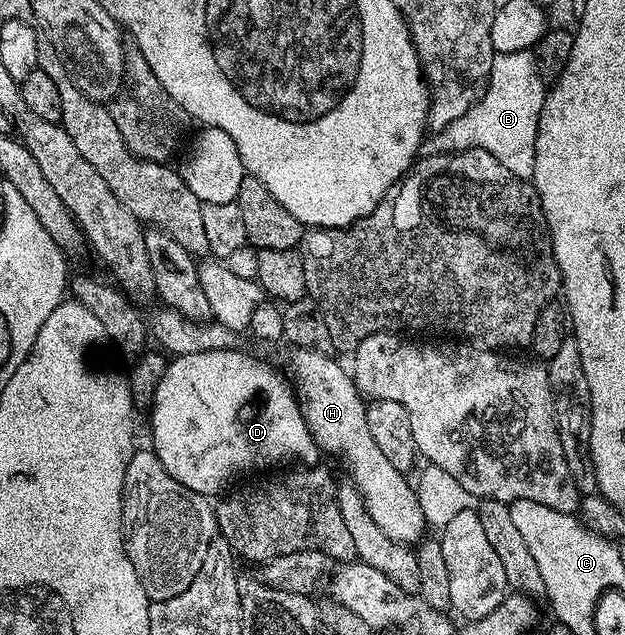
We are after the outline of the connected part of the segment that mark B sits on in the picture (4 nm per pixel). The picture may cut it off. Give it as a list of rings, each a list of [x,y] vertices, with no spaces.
[[[531,50],[512,54],[496,54],[491,65],[487,91],[465,112],[438,131],[436,138],[425,142],[427,154],[460,154],[466,150],[484,150],[501,160],[509,172],[528,180],[535,177],[535,145],[541,108],[547,98],[542,76],[537,72],[535,55]]]

